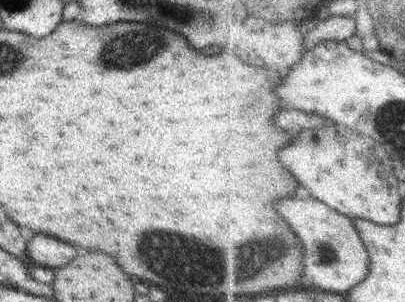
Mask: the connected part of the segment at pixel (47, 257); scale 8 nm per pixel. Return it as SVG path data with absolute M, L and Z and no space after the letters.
M44 237L32 239L26 249L26 257L29 263L54 269L66 267L76 255L78 255L76 247L62 243L58 239L52 239L52 243L50 243Z

